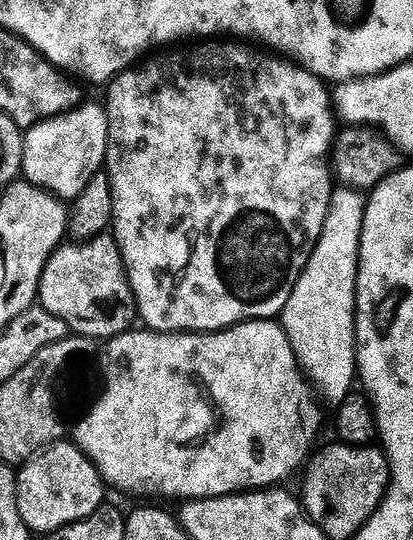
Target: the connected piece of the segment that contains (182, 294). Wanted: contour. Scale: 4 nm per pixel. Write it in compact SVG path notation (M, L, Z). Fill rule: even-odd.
M211 38L206 42L195 42L192 44L195 44L192 48L179 46L174 50L164 51L167 52L164 56L152 55L147 58L152 58L152 60L144 59L142 62L136 63L128 68L126 72L115 77L106 89L106 92L108 92L107 100L105 99L107 110L107 163L105 165L105 175L107 183L111 185L111 201L113 202L110 227L113 229L114 238L119 244L123 267L127 270L127 280L131 283L131 289L135 295L138 319L140 321L144 320L147 323L144 325L153 332L221 332L225 328L232 328L235 324L244 324L246 320L275 320L282 313L283 307L289 302L289 298L293 294L293 290L297 286L297 282L301 278L301 274L305 270L305 266L321 238L321 230L325 226L325 218L329 214L333 191L333 168L329 163L328 157L332 155L337 139L337 127L335 128L335 124L337 125L337 113L333 107L333 96L329 91L328 85L294 59L284 58L282 55L272 54L267 50L258 52L257 49L250 48L247 45L250 43L247 42L236 42L231 38Z

